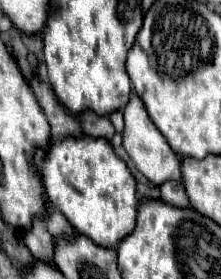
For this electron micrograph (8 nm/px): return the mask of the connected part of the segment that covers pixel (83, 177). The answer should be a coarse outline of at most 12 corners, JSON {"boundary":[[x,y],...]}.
{"boundary":[[106,139],[36,153],[50,203],[116,247],[136,227],[136,181]]}

